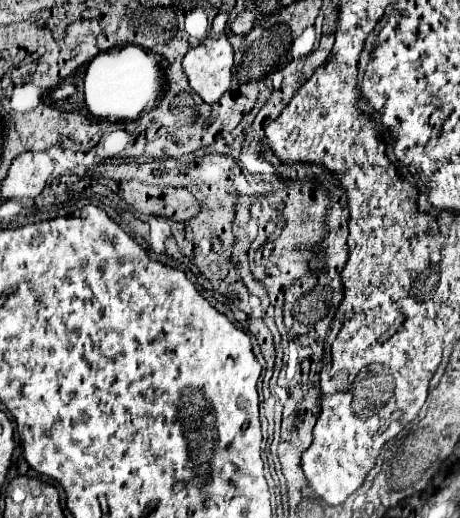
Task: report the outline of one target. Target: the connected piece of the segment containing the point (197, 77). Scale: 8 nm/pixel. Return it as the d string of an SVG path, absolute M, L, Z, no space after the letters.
M222 29L210 31L202 45L190 49L182 61L190 87L206 101L216 103L232 79L232 45Z

